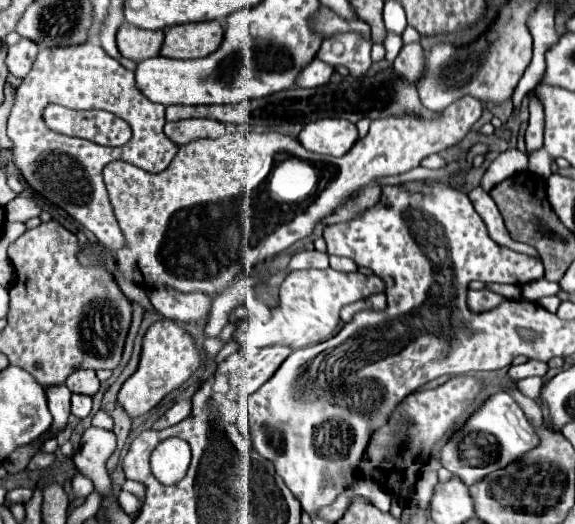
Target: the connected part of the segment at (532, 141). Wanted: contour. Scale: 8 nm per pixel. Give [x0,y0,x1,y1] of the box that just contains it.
[525,90,543,154]

